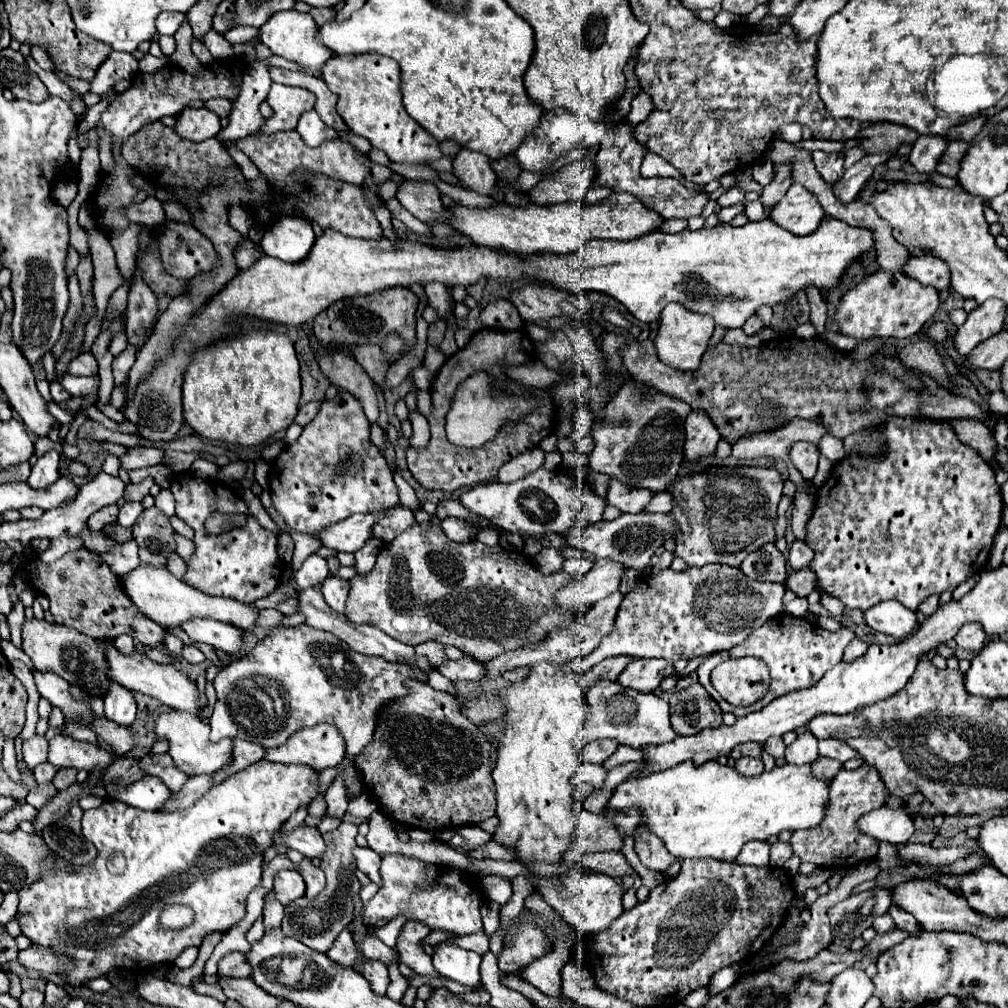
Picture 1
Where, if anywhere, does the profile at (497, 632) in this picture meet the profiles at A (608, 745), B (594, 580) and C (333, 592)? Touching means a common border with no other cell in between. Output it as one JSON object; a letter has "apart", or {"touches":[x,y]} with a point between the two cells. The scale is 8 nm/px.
{"A":"apart","B":{"touches":[558,591]},"C":{"touches":[347,597]}}

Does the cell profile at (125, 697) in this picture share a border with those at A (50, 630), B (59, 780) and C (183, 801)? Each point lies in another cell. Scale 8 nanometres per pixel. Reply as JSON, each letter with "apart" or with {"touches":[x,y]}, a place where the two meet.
{"A":{"touches":[107,690]},"B":"apart","C":"apart"}

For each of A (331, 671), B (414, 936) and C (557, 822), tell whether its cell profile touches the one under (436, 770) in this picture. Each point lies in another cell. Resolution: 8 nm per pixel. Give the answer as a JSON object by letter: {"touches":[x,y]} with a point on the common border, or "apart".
{"A":{"touches":[377,724]},"B":"apart","C":{"touches":[492,778]}}

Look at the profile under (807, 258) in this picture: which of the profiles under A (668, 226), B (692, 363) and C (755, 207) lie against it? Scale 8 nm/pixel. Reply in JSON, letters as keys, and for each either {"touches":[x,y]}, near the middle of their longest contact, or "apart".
{"A":{"touches":[671,233]},"B":{"touches":[689,309]},"C":{"touches":[759,220]}}

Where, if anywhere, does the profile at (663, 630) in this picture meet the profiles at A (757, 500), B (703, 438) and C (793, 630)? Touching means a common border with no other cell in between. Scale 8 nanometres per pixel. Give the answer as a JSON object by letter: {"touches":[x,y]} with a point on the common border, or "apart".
{"A":{"touches":[714,563]},"B":"apart","C":{"touches":[758,627]}}

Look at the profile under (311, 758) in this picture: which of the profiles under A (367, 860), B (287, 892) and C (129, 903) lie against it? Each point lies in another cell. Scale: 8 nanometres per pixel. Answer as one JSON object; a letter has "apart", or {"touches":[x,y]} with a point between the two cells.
{"A":"apart","B":"apart","C":{"touches":[292,763]}}

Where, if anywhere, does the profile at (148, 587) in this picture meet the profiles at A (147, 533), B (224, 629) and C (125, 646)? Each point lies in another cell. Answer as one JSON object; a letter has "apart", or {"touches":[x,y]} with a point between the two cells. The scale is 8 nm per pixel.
{"A":{"touches":[153,566]},"B":{"touches":[212,619]},"C":"apart"}

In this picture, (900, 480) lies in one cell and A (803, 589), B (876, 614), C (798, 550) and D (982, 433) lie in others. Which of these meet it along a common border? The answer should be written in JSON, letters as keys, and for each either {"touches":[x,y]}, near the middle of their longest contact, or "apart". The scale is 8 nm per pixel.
{"A":{"touches":[815,575]},"B":{"touches":[893,601]},"C":{"touches":[812,552]},"D":{"touches":[967,444]}}

